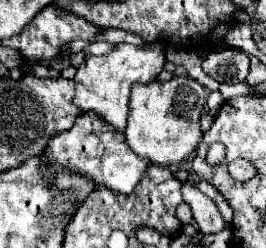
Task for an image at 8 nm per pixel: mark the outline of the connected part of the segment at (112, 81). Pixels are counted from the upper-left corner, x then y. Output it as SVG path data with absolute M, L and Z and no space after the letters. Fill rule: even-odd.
M119 43L117 49L103 57L85 57L81 67L77 69L75 83L77 93L73 97L73 105L83 113L93 111L99 115L109 127L123 133L127 125L127 111L129 111L129 95L135 83L151 83L163 71L165 53L159 43L135 47L129 43Z

